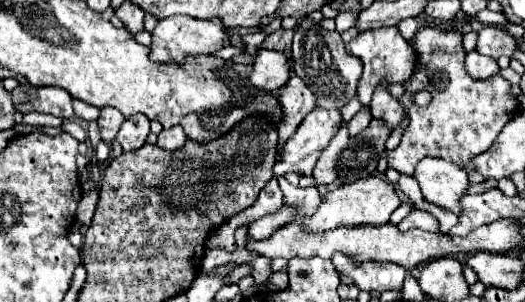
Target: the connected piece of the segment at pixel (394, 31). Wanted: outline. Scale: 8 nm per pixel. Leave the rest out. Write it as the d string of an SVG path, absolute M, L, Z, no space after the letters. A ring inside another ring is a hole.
M382 27L382 29L372 29L372 31L362 31L356 39L346 43L346 53L358 57L364 63L364 73L358 81L358 99L362 105L368 105L374 93L374 85L380 81L386 83L396 83L396 81L406 81L414 73L416 67L416 53L414 49L406 43L406 39L400 35L398 27Z

